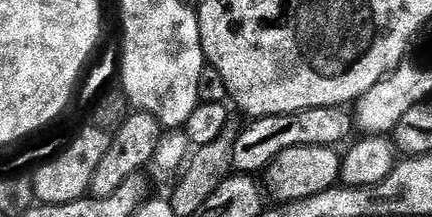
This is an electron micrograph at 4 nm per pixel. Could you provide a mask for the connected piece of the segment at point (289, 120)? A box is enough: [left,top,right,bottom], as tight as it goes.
[231,106,353,176]

